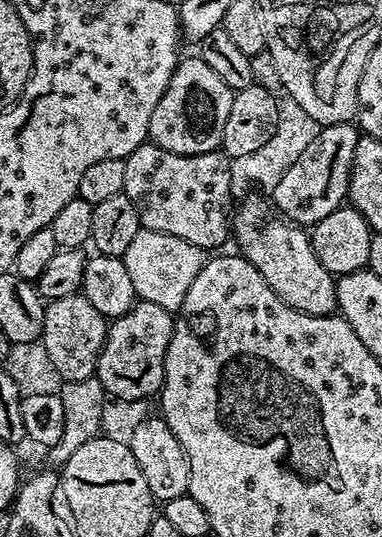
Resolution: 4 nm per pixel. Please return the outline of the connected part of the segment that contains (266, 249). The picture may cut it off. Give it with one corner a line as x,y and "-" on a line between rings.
265,196
246,197
239,209
237,206
232,217
232,237
238,240
237,252
252,263
260,275
264,275
268,287
272,287
288,307
317,317
331,316
338,308
338,286
334,274
320,267
320,259
316,259
316,251
310,245
305,228
285,219
274,221
270,211
272,205

